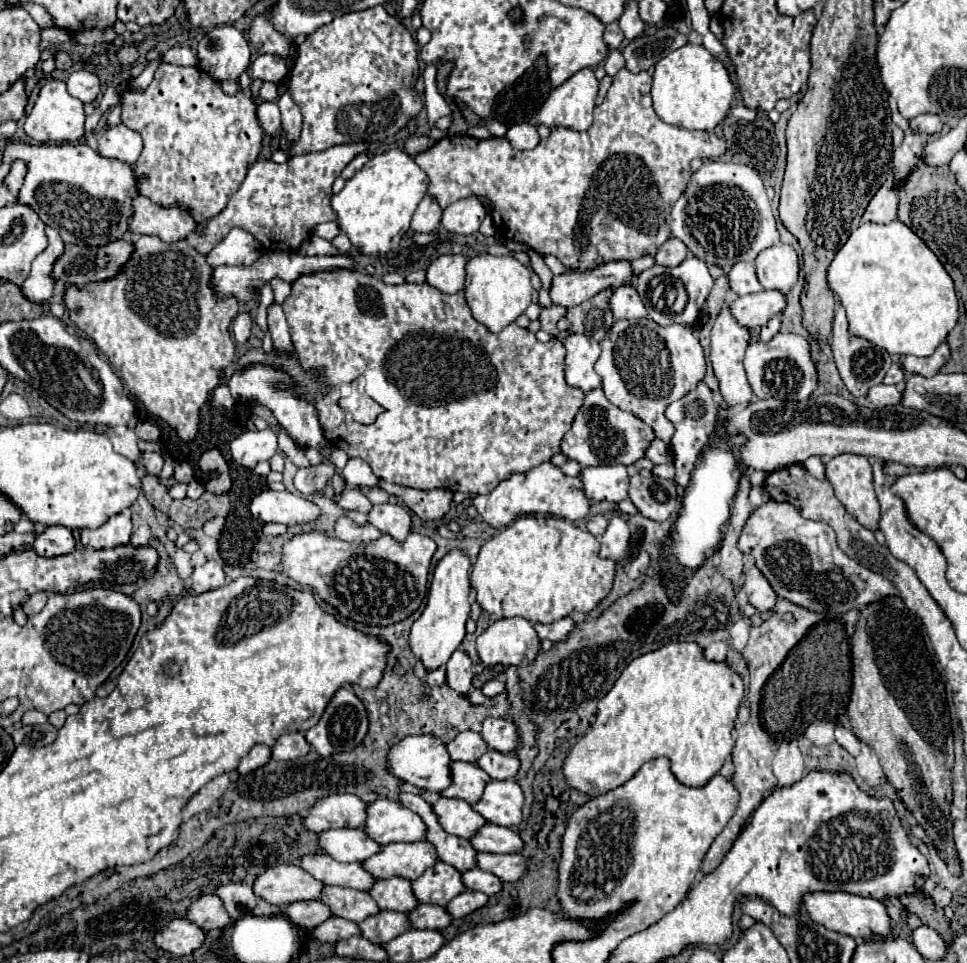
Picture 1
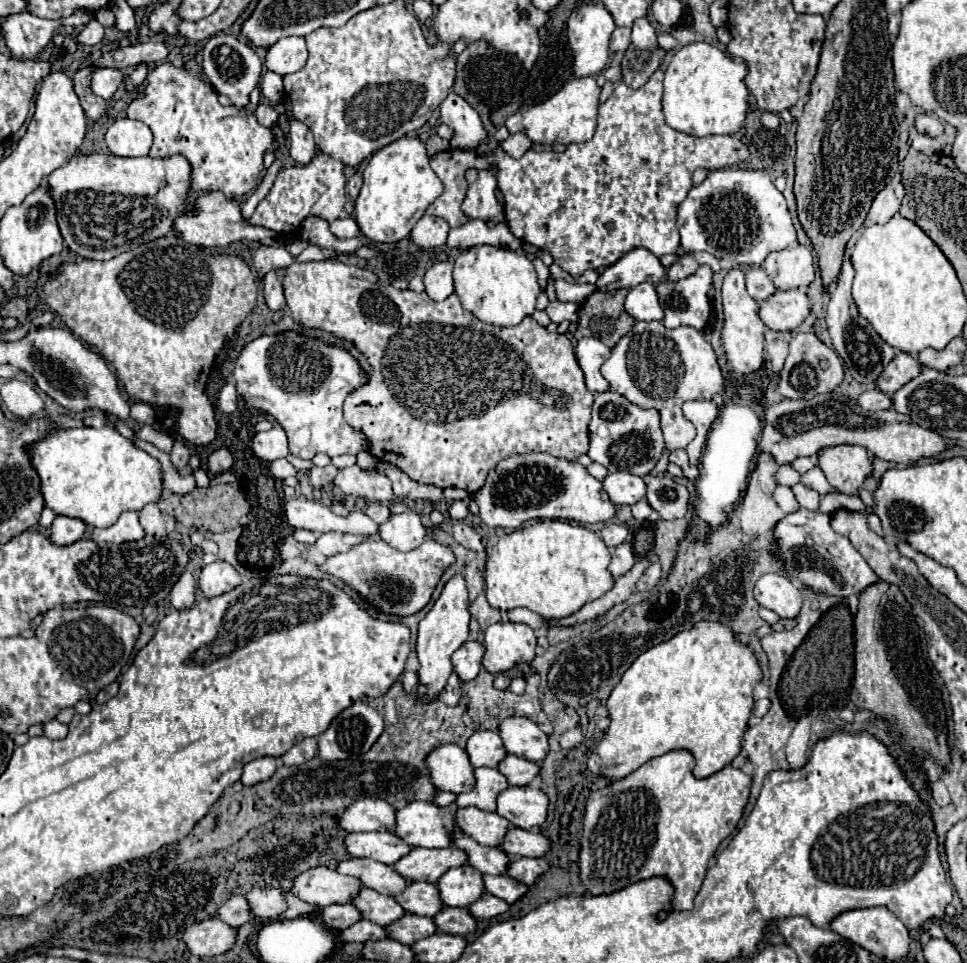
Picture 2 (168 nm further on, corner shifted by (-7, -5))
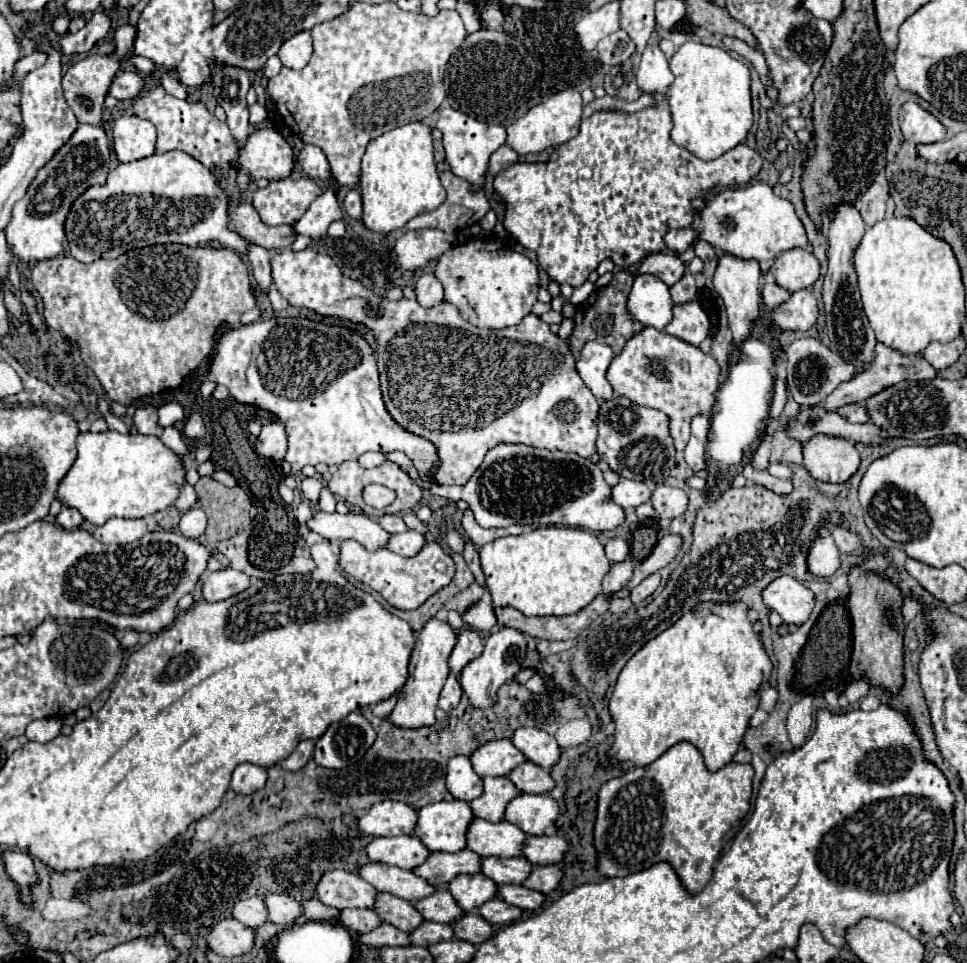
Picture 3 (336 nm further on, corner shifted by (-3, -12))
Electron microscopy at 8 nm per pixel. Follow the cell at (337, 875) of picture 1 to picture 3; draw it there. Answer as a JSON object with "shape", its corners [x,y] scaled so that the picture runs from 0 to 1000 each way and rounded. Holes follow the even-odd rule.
{"shape":[[[394,895],[375,899],[371,908],[380,916],[384,916],[392,926],[404,926],[413,933],[421,933],[423,937],[431,937],[450,926],[450,920],[446,920],[440,912],[431,910],[427,903],[400,899]]]}

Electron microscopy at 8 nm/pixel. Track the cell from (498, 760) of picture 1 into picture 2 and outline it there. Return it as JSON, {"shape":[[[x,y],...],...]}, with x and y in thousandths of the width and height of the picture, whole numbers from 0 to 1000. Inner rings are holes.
{"shape":[[[524,784],[514,794],[514,801],[522,805],[526,815],[547,815],[555,807],[557,794],[545,788],[537,788],[535,784]]]}

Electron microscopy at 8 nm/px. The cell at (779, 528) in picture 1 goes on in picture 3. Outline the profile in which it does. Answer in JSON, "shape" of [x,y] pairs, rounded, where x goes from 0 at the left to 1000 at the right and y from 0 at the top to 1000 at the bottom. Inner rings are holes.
{"shape":[[[847,548],[847,559],[837,571],[837,594],[843,598],[859,598],[868,590],[868,571],[855,548]]]}

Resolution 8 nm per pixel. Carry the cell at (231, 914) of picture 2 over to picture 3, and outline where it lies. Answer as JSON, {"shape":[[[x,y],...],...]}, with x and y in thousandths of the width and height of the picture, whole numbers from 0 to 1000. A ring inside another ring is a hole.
{"shape":[[[262,930],[255,935],[249,935],[243,939],[241,949],[243,955],[251,957],[253,962],[268,964],[270,960],[276,957],[276,943],[274,943],[274,933],[272,930]]]}

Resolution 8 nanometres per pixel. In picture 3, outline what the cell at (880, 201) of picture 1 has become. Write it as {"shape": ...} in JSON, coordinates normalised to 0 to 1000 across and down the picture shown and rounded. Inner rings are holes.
{"shape":[[[905,187],[903,191],[899,191],[888,201],[886,214],[888,214],[888,220],[892,222],[892,228],[899,235],[903,235],[905,231],[913,228],[917,206],[919,206],[919,193],[917,193],[917,189],[911,189],[911,187]]]}

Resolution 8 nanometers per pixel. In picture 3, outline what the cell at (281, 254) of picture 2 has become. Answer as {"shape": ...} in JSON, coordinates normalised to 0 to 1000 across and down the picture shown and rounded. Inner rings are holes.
{"shape":[[[179,156],[113,177],[109,193],[94,193],[78,208],[67,243],[73,266],[84,272],[102,270],[104,264],[107,268],[121,268],[135,258],[173,251],[191,255],[229,251],[233,258],[255,264],[255,251],[245,241],[237,241],[235,216],[237,206],[226,185],[200,162]]]}

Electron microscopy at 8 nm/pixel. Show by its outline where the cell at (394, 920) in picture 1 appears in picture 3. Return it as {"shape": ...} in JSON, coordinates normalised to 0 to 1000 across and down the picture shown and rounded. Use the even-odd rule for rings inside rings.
{"shape":[[[437,957],[433,966],[425,968],[425,980],[429,982],[446,982],[458,976],[468,976],[468,964],[466,960],[454,960],[454,957]]]}

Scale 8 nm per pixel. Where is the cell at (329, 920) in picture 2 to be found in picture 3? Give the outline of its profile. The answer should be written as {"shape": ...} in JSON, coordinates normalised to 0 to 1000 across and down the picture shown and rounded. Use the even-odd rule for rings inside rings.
{"shape":[[[373,943],[355,945],[351,957],[355,962],[359,962],[359,966],[363,970],[377,970],[377,968],[384,968],[390,962],[394,962],[394,953],[388,945],[373,945]]]}

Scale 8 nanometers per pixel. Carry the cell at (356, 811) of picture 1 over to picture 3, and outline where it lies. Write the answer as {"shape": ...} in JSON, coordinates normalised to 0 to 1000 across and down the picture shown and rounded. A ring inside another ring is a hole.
{"shape":[[[398,831],[388,835],[371,849],[371,860],[384,868],[413,868],[427,866],[431,856],[431,841],[419,833]]]}

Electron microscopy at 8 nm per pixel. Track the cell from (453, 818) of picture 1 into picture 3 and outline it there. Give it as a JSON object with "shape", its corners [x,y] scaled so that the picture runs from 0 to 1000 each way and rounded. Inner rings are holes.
{"shape":[[[491,849],[485,858],[483,864],[483,881],[493,885],[495,889],[518,889],[518,891],[531,891],[531,889],[541,889],[539,881],[543,874],[545,866],[524,854],[504,854],[497,849]]]}

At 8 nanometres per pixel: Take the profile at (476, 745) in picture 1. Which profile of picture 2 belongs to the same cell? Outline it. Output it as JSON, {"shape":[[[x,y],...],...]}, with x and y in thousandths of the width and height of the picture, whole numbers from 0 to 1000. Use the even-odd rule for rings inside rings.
{"shape":[[[491,759],[481,776],[489,796],[514,796],[524,784],[520,769],[512,759]]]}

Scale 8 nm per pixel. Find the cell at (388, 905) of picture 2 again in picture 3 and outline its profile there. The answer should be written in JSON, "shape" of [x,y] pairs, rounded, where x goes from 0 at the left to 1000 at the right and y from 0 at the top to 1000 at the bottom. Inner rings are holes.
{"shape":[[[394,926],[388,945],[396,953],[396,957],[406,960],[417,968],[427,968],[437,957],[437,951],[427,943],[423,935],[411,933],[402,926]]]}

